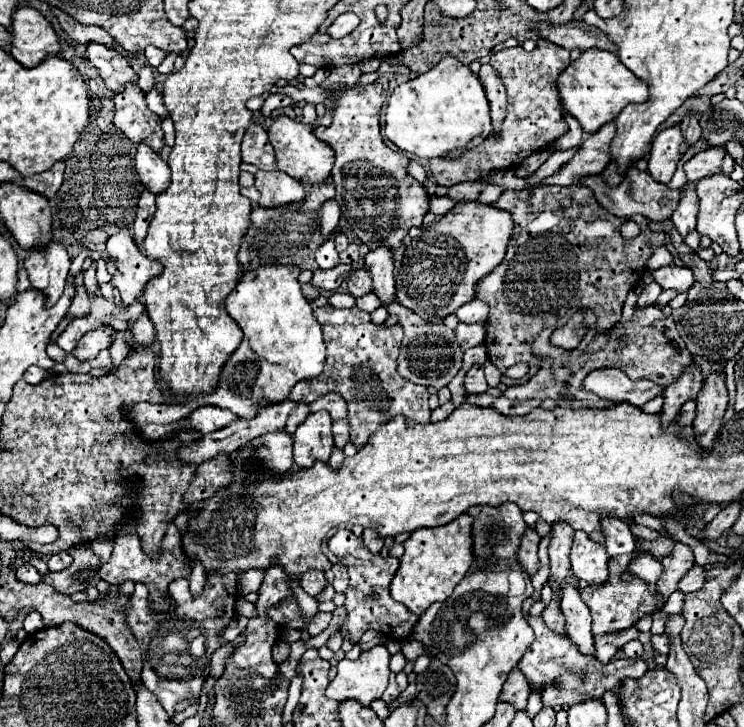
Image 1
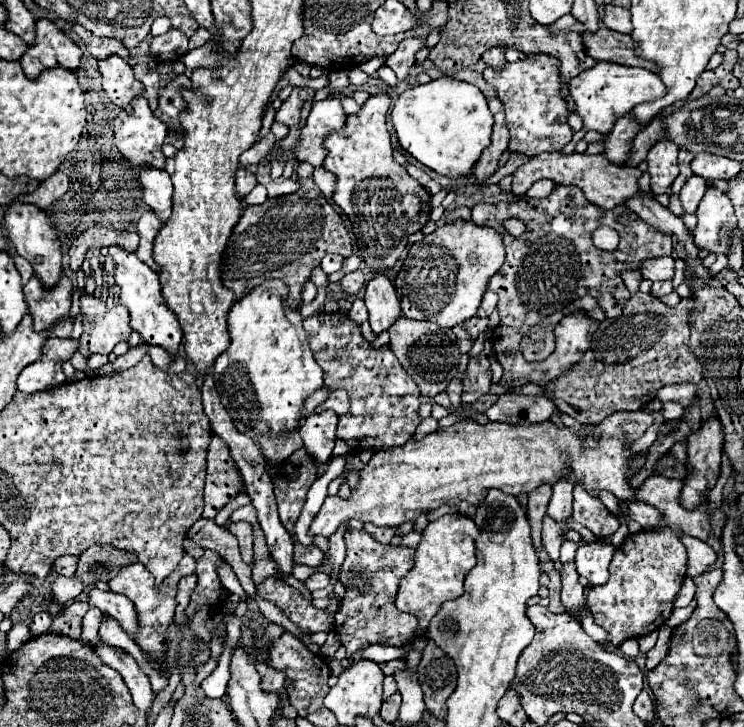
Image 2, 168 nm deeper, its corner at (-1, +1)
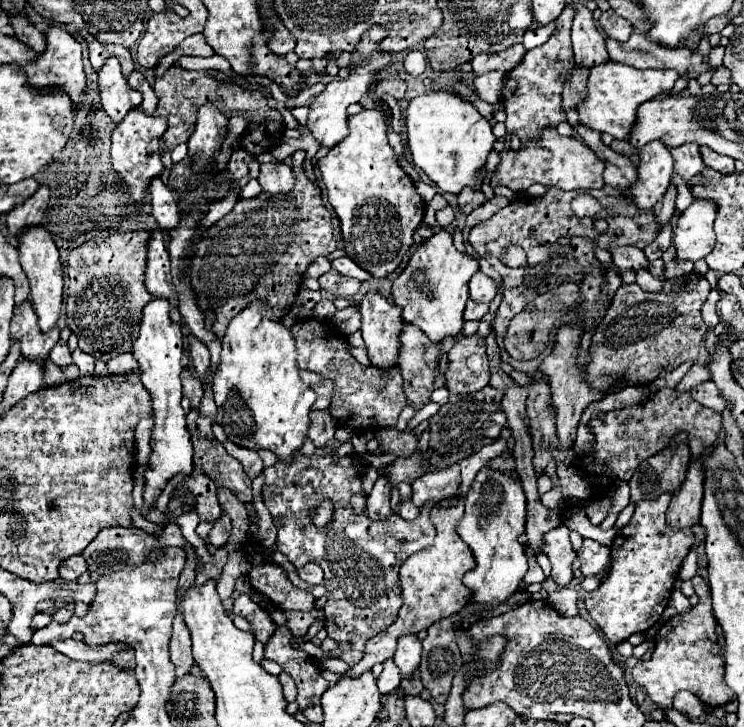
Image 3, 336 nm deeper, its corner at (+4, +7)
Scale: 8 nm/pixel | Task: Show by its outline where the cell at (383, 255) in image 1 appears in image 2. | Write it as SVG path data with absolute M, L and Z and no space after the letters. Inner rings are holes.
M375 274L365 288L365 306L369 312L369 324L375 336L389 330L401 316L401 304L397 292L385 274Z

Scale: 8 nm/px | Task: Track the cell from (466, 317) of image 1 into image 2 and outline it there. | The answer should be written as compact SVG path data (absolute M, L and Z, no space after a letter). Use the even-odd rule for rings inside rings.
M487 288L487 292L485 292L485 296L483 296L483 300L481 300L481 306L479 306L479 312L477 312L477 316L489 316L493 310L495 310L495 306L497 306L497 294L493 294L489 288Z

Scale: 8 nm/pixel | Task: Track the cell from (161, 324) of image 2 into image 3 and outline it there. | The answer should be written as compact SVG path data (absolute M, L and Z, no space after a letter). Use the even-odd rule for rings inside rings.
M152 296L150 302L142 308L142 320L140 320L140 332L134 340L134 358L140 364L142 372L142 384L150 392L154 400L154 430L152 430L152 456L150 456L150 468L146 472L146 488L144 488L144 510L154 506L156 498L160 496L162 488L174 474L192 474L192 440L190 432L186 428L186 414L180 406L182 400L182 384L180 384L180 372L182 372L182 324L170 320L170 302L166 298Z

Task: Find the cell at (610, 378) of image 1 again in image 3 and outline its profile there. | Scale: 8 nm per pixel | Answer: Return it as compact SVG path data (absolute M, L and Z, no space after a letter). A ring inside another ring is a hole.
M712 380L694 386L694 388L690 390L690 394L692 394L692 398L694 398L696 402L700 402L702 406L708 406L708 408L712 408L712 410L716 410L716 412L722 412L722 410L726 408L726 402L720 398L720 392L716 390L716 384L714 384Z

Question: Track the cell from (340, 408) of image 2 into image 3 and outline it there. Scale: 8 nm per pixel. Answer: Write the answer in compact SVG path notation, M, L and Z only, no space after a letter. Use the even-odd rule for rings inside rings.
M324 378L316 388L314 392L318 394L312 410L320 410L320 408L328 408L330 402L332 402L332 392L334 392L334 382L330 382L328 378Z

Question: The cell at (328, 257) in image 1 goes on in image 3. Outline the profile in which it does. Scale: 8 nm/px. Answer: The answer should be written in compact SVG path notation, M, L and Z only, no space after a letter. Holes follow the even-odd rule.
M342 256L342 258L336 258L332 260L332 270L344 274L344 276L352 276L352 278L358 278L358 280L366 280L368 278L368 272L362 270L352 258L348 256Z

